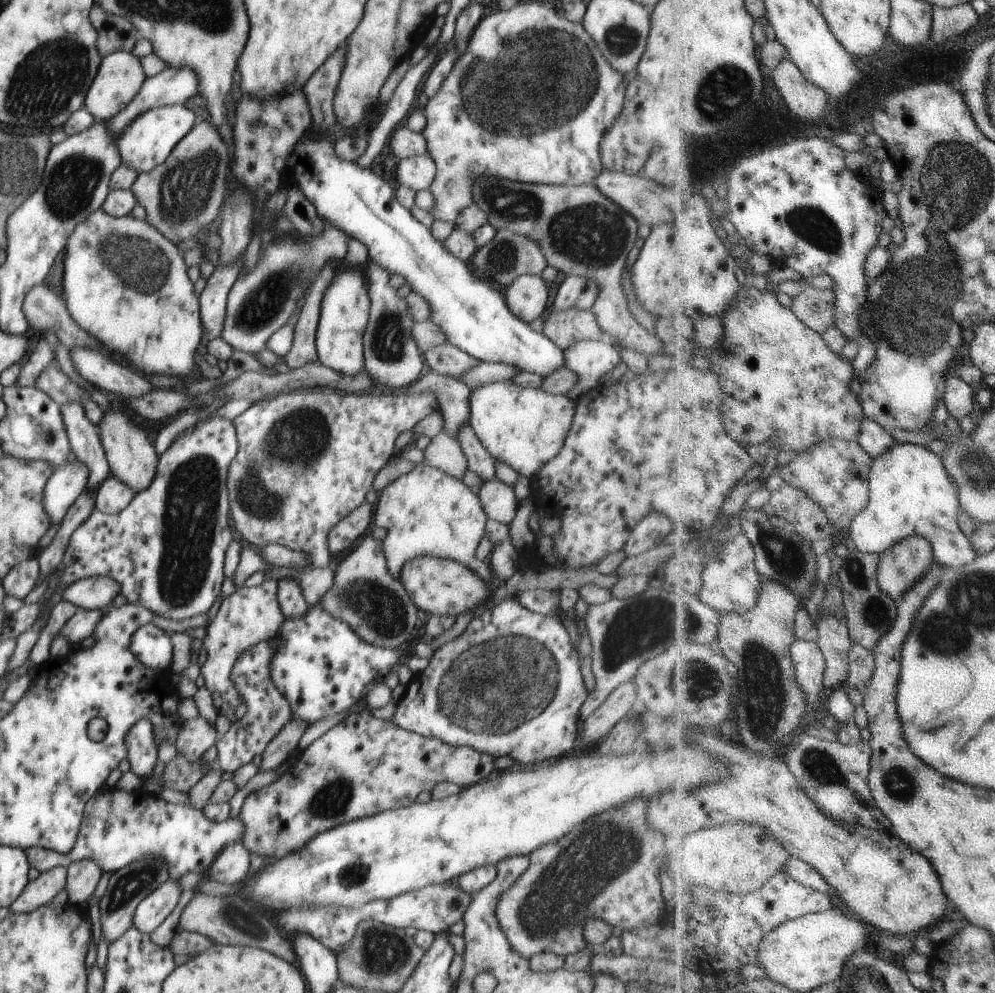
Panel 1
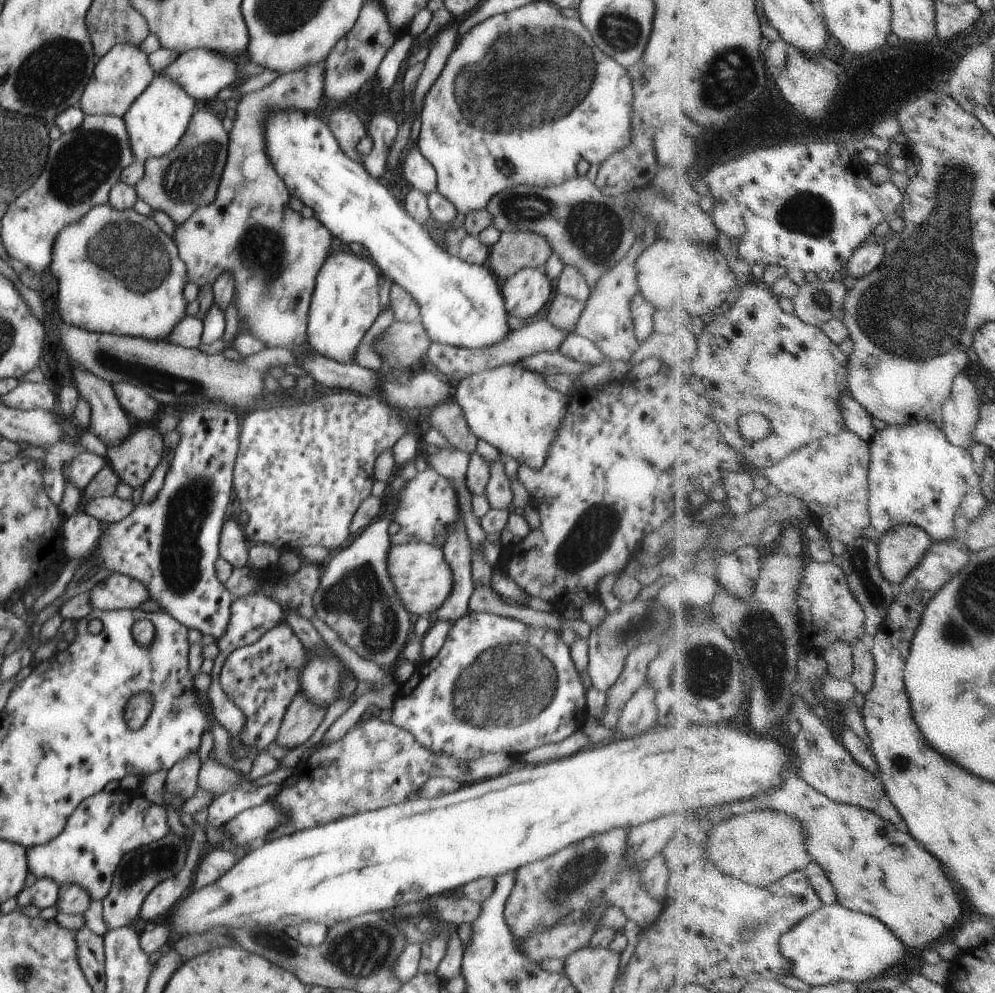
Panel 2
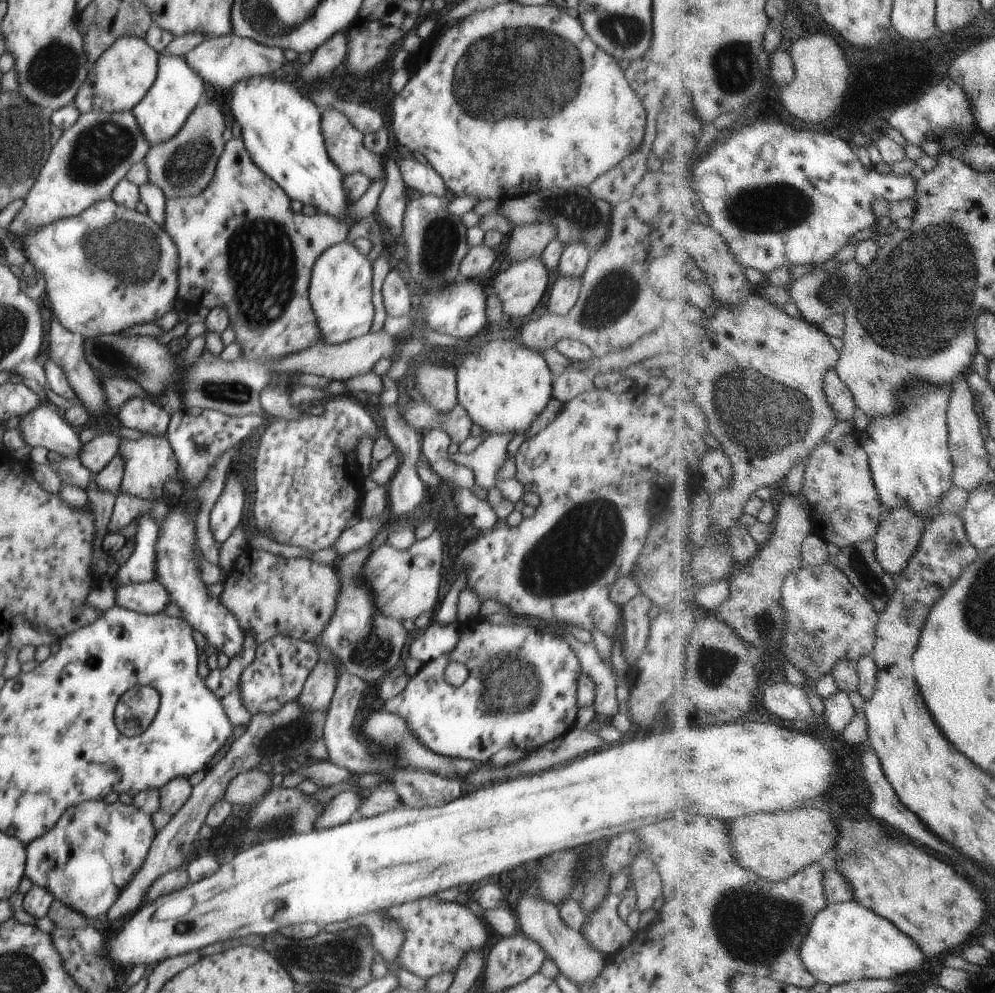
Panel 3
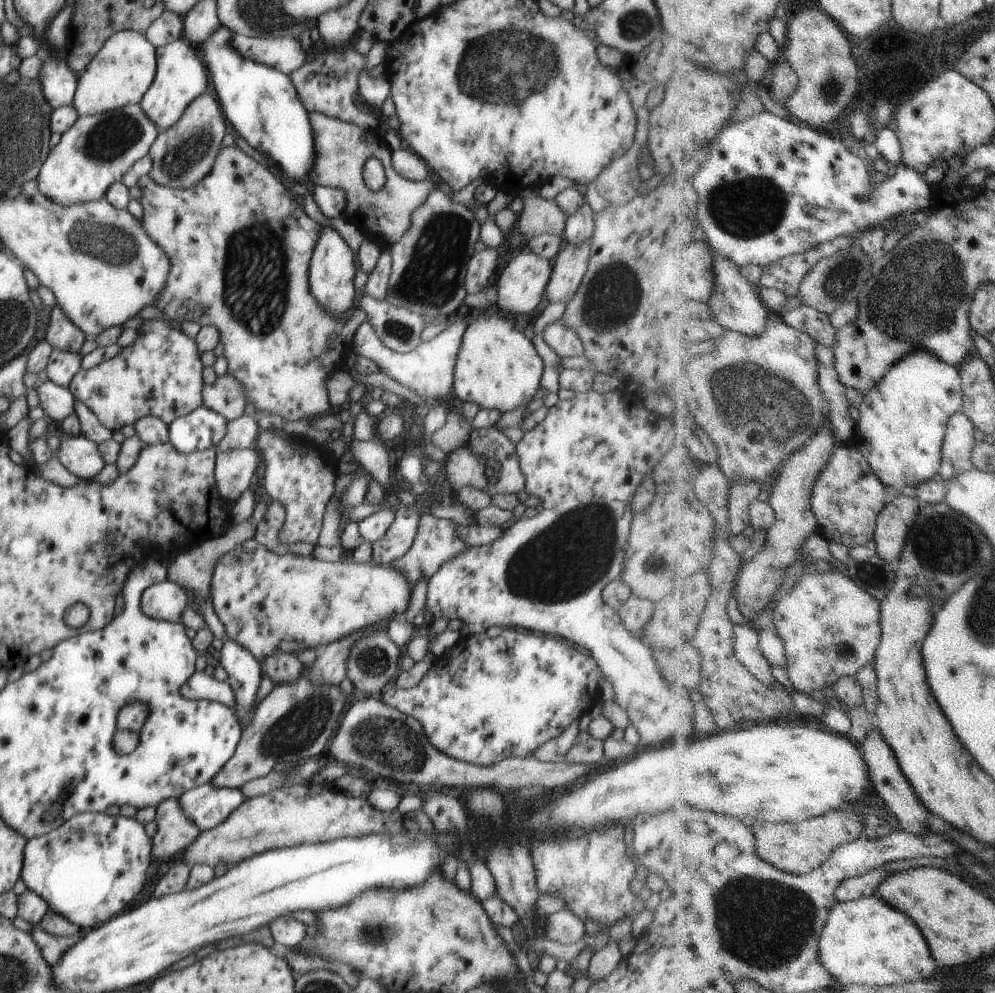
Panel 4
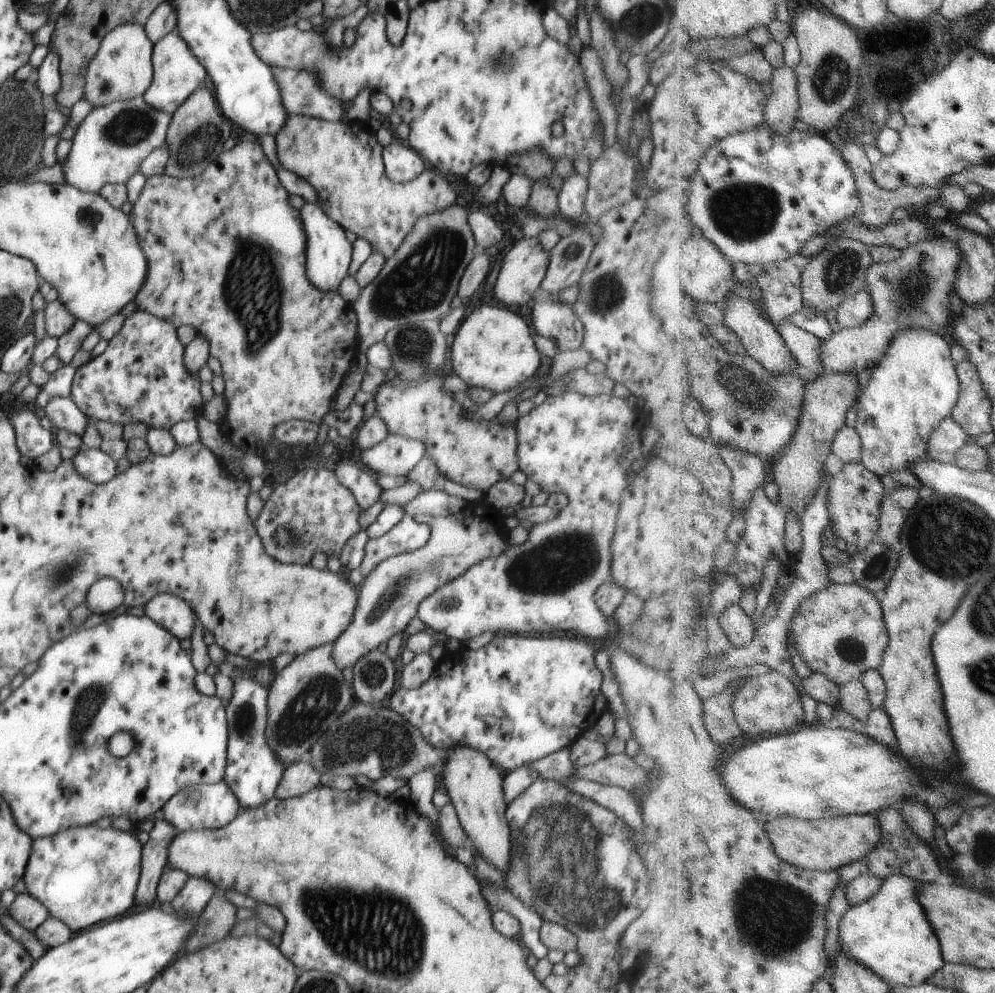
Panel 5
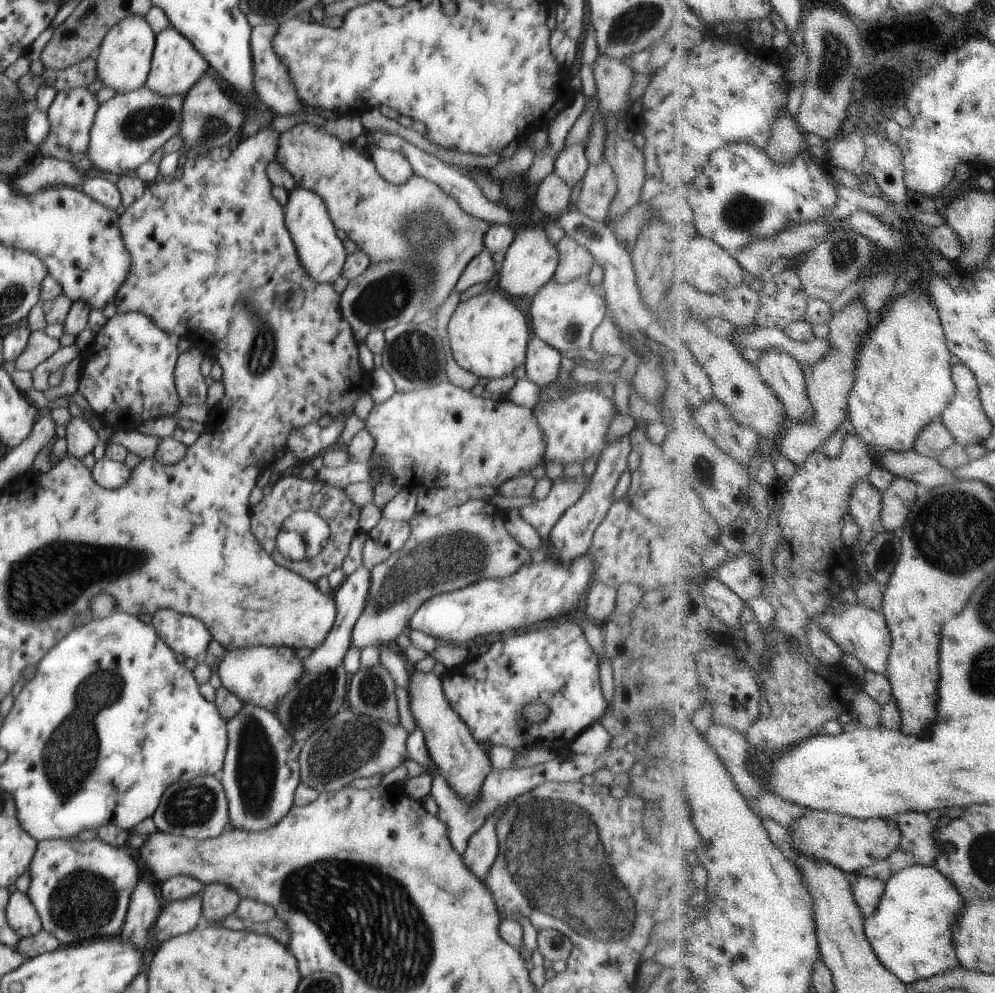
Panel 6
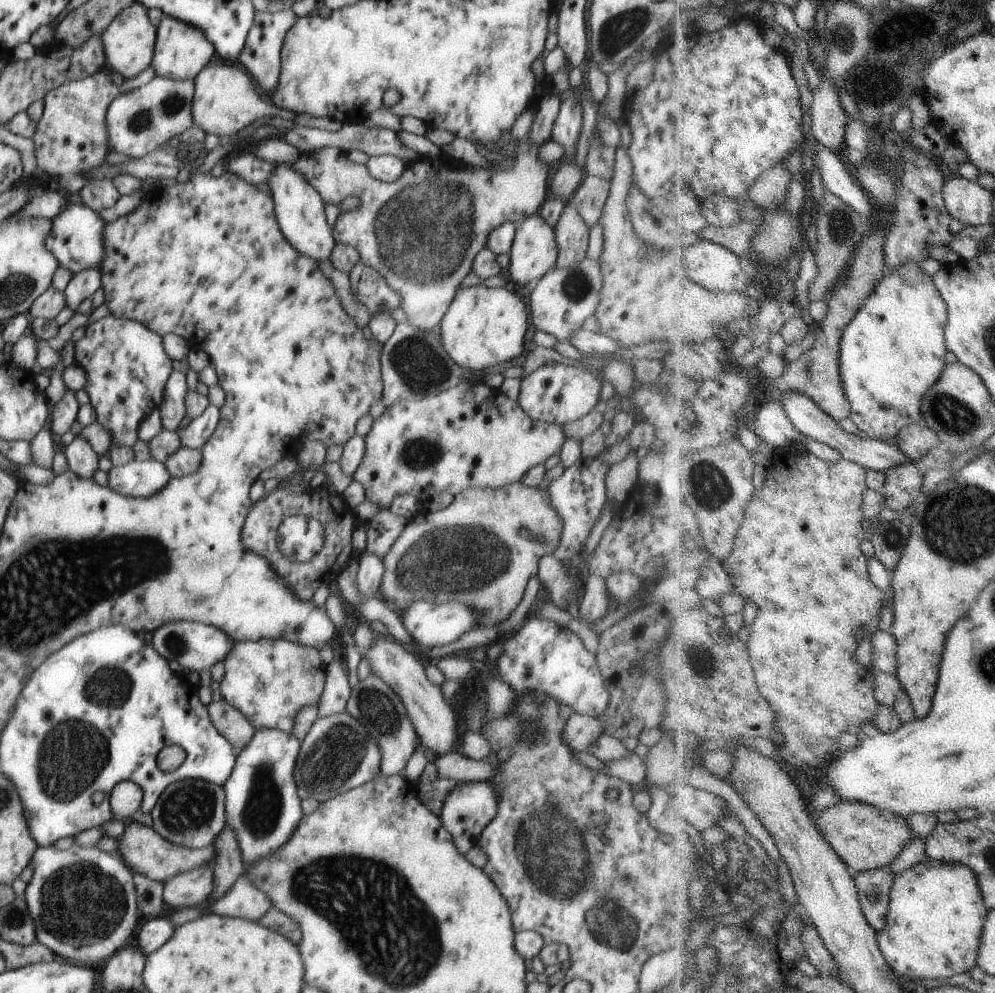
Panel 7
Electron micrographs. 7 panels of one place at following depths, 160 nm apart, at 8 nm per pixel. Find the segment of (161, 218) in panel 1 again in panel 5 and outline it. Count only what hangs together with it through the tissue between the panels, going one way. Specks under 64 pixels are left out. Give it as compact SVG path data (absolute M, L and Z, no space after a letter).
M198 87L172 115L165 140L170 151L165 174L175 179L198 176L223 151L224 142L232 134L233 122L224 116L215 94L202 87Z

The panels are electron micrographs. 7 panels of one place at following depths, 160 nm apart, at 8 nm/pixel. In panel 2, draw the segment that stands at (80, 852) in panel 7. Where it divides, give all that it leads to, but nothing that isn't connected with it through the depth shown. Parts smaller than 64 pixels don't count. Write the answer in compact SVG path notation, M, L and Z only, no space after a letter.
M116 789L100 791L82 801L67 818L64 830L50 842L25 849L28 870L37 879L54 879L57 885L78 885L83 888L91 901L103 901L110 892L114 873L117 872L121 858L131 850L136 850L152 841L163 839L166 833L172 831L167 824L166 811L163 806L156 806L144 798L139 790L122 791Z

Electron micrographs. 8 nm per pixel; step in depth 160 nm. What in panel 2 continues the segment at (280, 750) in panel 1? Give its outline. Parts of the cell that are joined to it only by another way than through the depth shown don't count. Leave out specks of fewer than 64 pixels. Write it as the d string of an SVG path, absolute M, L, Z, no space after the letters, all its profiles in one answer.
M298 693L288 705L277 734L277 744L293 749L304 744L324 720L327 709L314 706L304 693Z

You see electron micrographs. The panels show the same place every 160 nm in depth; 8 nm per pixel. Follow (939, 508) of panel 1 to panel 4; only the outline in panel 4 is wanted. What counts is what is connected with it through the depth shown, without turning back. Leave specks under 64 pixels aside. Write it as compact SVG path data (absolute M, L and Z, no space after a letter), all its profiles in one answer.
M930 349L910 353L865 397L852 445L872 464L878 477L896 489L916 487L940 478L949 423L963 410L960 368Z

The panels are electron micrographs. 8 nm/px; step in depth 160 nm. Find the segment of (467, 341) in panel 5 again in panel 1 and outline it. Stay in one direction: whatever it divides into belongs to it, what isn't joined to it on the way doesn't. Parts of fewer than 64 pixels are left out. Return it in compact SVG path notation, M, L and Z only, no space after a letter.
M512 381L486 383L471 389L468 423L496 461L510 465L518 476L532 479L560 452L575 415L575 403L568 395L526 388Z

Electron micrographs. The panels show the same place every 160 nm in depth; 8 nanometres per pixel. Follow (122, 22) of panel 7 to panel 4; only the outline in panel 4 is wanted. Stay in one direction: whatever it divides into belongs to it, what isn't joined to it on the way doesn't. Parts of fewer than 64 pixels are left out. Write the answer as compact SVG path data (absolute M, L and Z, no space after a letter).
M123 29L110 36L85 71L78 76L72 105L78 117L104 114L139 104L156 76L158 64L155 50L140 32Z

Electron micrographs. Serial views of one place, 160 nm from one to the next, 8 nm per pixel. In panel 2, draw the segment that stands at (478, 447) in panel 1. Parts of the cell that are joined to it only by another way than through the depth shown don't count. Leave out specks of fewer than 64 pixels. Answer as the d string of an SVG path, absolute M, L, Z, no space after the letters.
M455 400L442 401L431 410L430 426L442 434L452 447L470 454L476 452L478 438L470 430L465 414Z

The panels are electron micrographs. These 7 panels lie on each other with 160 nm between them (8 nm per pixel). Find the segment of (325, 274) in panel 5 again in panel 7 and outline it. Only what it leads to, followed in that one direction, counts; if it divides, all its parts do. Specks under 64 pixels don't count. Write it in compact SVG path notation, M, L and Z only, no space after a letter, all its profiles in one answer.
M274 163L274 170L267 178L271 197L274 199L275 215L286 240L299 252L316 262L329 259L336 244L333 232L324 215L324 202L318 191L288 163Z

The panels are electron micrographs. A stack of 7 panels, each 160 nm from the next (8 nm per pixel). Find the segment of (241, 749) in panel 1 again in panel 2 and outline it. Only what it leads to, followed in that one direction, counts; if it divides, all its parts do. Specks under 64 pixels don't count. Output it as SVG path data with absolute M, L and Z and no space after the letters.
M287 623L266 631L254 644L236 649L226 659L219 678L226 696L244 713L244 730L238 740L260 750L277 740L292 699L301 692L301 676L309 652Z

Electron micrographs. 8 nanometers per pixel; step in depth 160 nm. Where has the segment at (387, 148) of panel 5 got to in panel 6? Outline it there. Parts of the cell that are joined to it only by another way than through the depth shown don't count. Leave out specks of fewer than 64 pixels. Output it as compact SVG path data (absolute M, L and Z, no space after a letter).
M374 141L369 143L369 155L378 174L393 185L401 185L414 176L414 171L405 156L398 151L379 147Z

